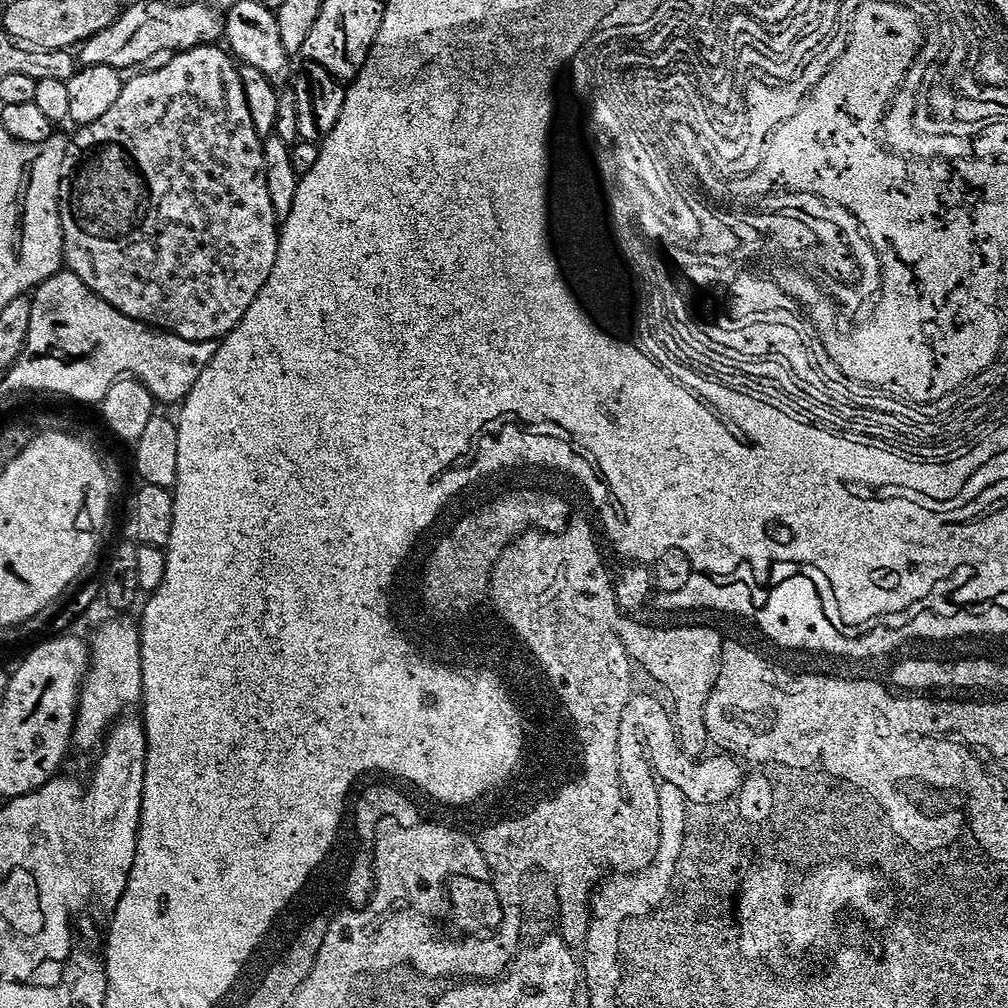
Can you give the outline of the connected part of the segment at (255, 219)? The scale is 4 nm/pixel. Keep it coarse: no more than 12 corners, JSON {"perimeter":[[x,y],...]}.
{"perimeter":[[191,48],[74,136],[64,259],[186,342],[281,225],[237,61]]}

